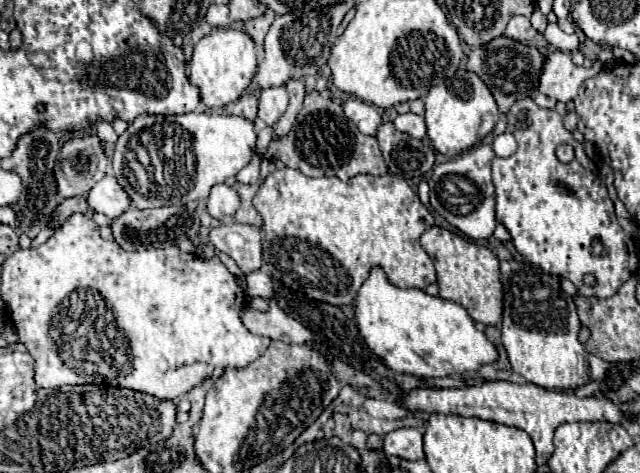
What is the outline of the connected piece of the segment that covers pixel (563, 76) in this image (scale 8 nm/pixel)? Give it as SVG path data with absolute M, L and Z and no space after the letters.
M562 51L548 53L538 89L552 101L562 101L562 103L574 101L582 81L596 75L602 67L604 65L596 61L592 69L584 69L572 63L570 53L562 53Z

